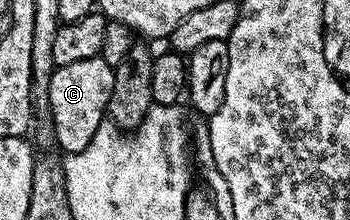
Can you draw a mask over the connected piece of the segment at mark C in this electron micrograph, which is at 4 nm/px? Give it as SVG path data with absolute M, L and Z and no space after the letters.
M101 56L70 62L70 66L56 68L50 78L48 111L52 136L64 154L86 149L95 131L106 120L110 94L114 90L114 70Z

